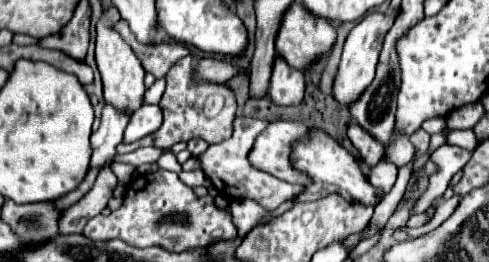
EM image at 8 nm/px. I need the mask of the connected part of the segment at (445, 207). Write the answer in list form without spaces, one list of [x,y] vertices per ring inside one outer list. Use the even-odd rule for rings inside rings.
[[[454,195],[450,199],[444,200],[435,210],[435,214],[431,221],[419,228],[414,229],[408,229],[408,227],[400,227],[400,230],[404,230],[408,234],[410,234],[411,237],[419,237],[420,235],[424,233],[428,233],[437,227],[439,227],[455,210],[457,205],[459,204],[461,200],[460,195]]]

